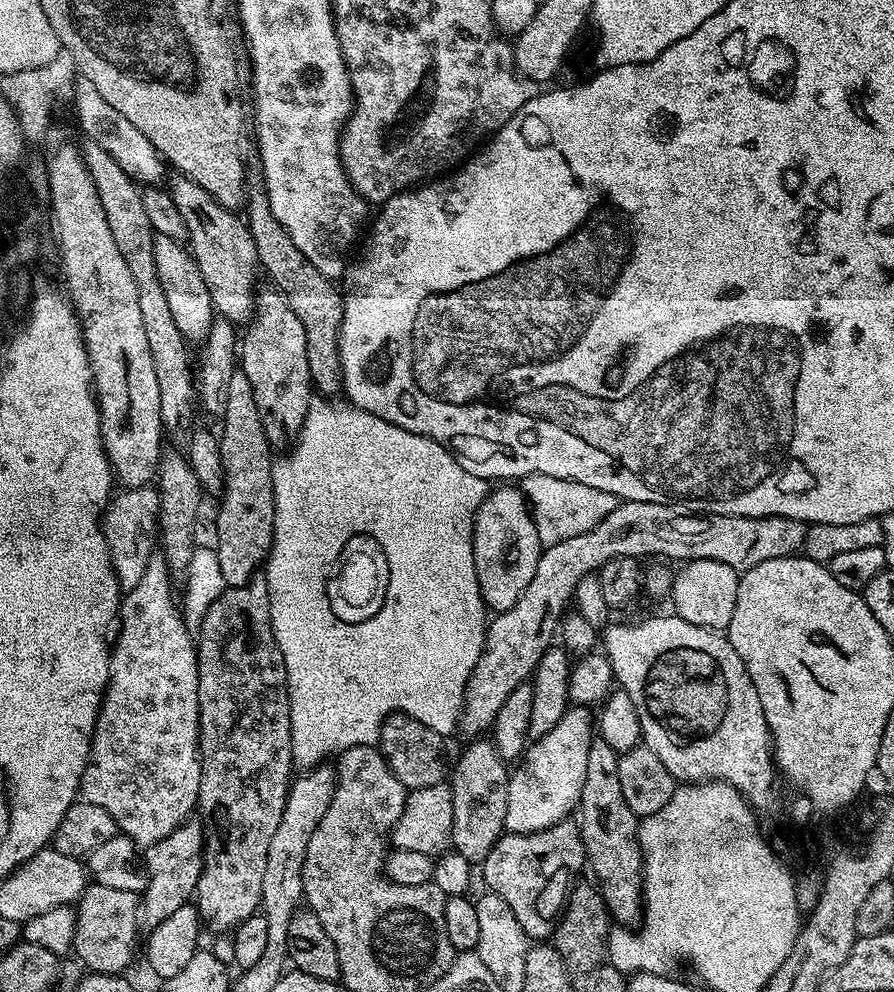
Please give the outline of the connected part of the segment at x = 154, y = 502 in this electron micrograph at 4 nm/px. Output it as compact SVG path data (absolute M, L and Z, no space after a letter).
M152 486L117 491L104 509L104 540L112 559L112 569L125 593L134 590L134 586L142 582L142 574L146 574L146 566L154 555L152 544L154 548L158 540L159 518L160 494Z

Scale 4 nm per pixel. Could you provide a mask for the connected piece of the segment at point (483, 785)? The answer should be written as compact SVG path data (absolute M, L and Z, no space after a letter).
M476 738L450 768L450 787L454 802L454 826L451 847L469 862L482 862L501 836L505 835L508 801L509 765L498 754L491 739Z

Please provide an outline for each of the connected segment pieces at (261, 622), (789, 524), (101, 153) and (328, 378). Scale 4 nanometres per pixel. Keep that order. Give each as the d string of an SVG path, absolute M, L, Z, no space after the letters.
M263 575L253 576L243 588L225 587L220 597L206 610L200 623L200 631L195 645L196 661L198 662L198 706L200 707L200 785L198 786L196 808L198 809L198 819L204 826L204 861L202 862L202 872L198 878L198 886L194 893L194 903L207 931L209 928L210 931L216 932L212 934L228 934L239 924L246 922L246 918L257 915L260 908L262 878L266 874L266 850L270 850L270 838L274 838L274 830L278 830L278 822L282 822L282 810L286 806L288 785L294 779L286 662L282 658L282 650L274 638L272 619L270 618L268 582Z
M620 502L593 529L545 547L538 558L534 578L530 578L530 586L522 590L518 602L514 602L510 610L495 613L487 621L484 652L478 658L464 691L459 731L464 731L468 738L476 738L491 729L506 698L531 677L538 666L538 658L553 647L561 627L561 617L573 603L578 582L593 575L608 560L642 556L665 556L679 562L713 560L726 562L726 566L743 574L758 566L758 562L797 555L804 547L805 527L805 521L785 516L705 516L671 504Z
M89 139L83 143L79 145L80 154L94 182L94 190L98 190L98 198L102 198L102 210L106 212L110 234L134 277L134 286L138 286L138 310L142 310L142 326L146 330L146 342L150 342L154 374L158 374L158 398L162 398L160 421L169 437L184 436L192 428L192 416L188 413L188 407L192 400L194 404L198 396L198 388L194 383L194 362L188 358L184 335L178 326L174 326L166 294L162 294L162 282L158 282L158 270L154 267L156 236L146 216L145 207L142 206L141 189L101 146Z
M249 167L246 172L246 223L254 238L256 259L263 273L265 270L276 283L273 284L275 291L284 295L290 310L294 310L294 314L298 314L302 321L302 327L306 330L306 362L310 362L310 378L315 391L321 397L332 398L341 391L344 382L340 365L340 327L344 297L341 289L321 272L314 270L302 250L290 242L290 234L286 234L282 222L278 222L270 210L270 198L264 192L263 183L264 173L259 167Z

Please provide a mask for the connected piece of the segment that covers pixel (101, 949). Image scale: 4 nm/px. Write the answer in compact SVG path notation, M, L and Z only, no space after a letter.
M89 883L74 905L76 933L74 934L74 956L85 964L89 973L106 975L124 974L136 956L136 931L142 928L142 904L137 893L130 890L114 890L114 886Z

